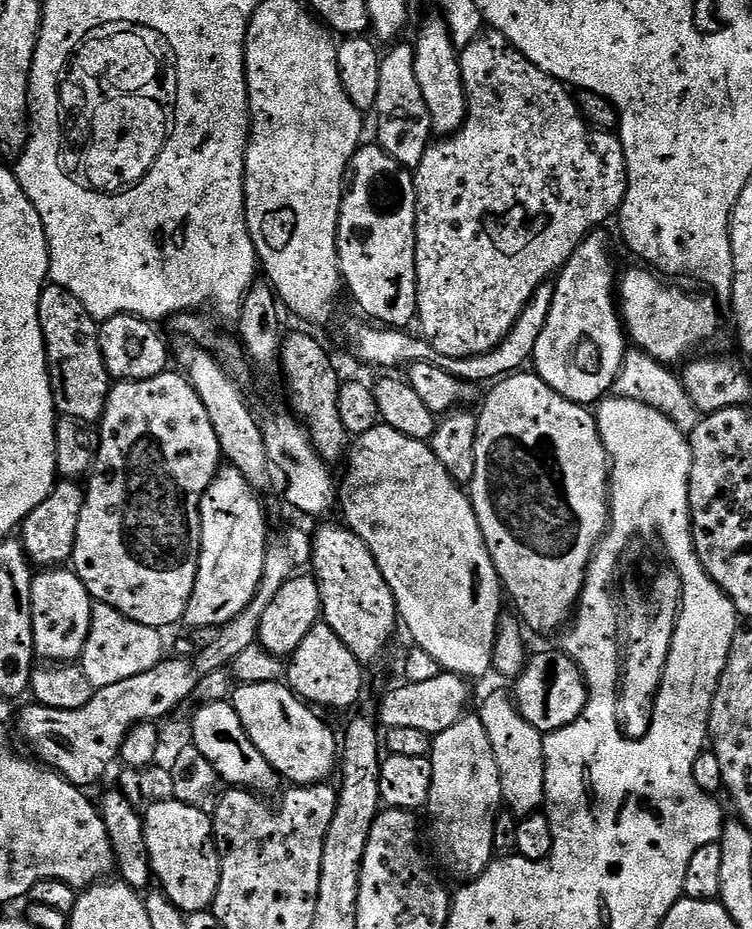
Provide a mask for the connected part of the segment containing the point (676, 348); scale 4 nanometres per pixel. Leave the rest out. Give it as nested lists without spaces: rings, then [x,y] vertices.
[[[632,268],[622,276],[618,284],[618,308],[631,343],[633,340],[632,344],[637,349],[648,352],[658,363],[676,366],[679,360],[687,361],[695,348],[715,338],[720,328],[720,316],[716,313],[717,301],[711,295],[691,296],[680,288],[671,288],[663,284],[668,282],[655,271],[644,268]]]

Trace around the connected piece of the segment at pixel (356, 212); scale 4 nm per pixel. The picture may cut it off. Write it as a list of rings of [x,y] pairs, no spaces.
[[[361,146],[356,149],[356,157],[352,159],[350,165],[350,183],[347,185],[344,194],[344,205],[340,207],[340,221],[338,222],[338,234],[336,235],[336,245],[338,246],[338,258],[340,259],[340,275],[343,283],[352,291],[352,296],[356,299],[356,304],[368,316],[373,316],[373,321],[387,326],[393,330],[404,330],[408,323],[415,321],[420,307],[420,284],[416,280],[416,177],[409,169],[404,168],[392,155],[385,152],[379,146],[367,148]]]

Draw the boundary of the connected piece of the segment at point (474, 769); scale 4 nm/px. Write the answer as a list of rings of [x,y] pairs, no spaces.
[[[465,714],[450,730],[435,736],[430,759],[432,786],[426,813],[432,819],[436,856],[450,875],[464,880],[460,882],[475,882],[494,859],[496,820],[504,804],[498,758],[494,758],[490,737],[479,715]]]

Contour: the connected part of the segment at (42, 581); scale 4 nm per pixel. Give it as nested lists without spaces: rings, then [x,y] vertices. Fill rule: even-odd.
[[[67,567],[40,570],[32,577],[32,629],[37,657],[44,662],[76,662],[84,654],[92,621],[92,595]]]

